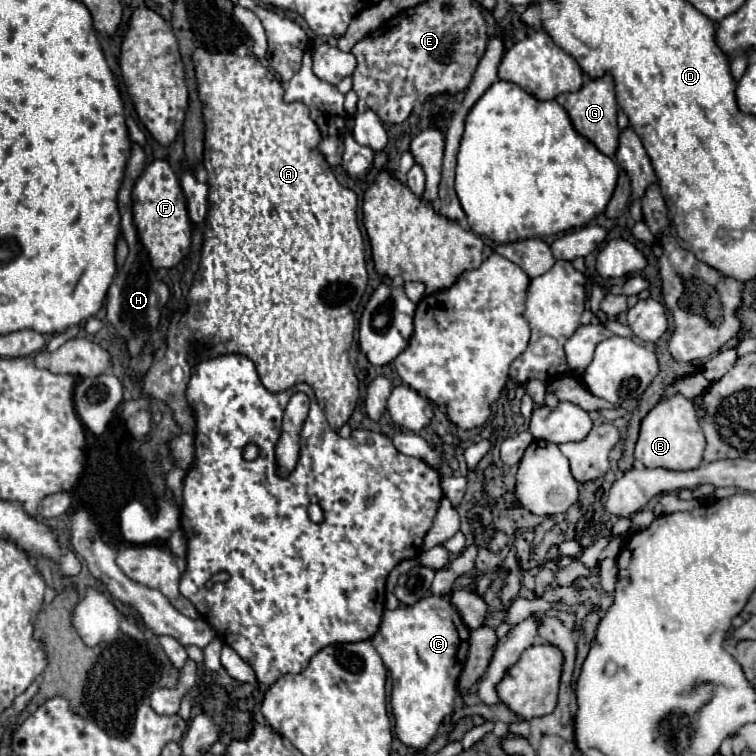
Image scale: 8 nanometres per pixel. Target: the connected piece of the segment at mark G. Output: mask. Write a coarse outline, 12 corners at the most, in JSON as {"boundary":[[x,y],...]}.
{"boundary":[[610,75],[568,93],[574,129],[614,159],[616,93]]}

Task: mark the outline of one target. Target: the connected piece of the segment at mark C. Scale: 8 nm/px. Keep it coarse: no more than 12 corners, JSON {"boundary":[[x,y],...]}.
{"boundary":[[442,597],[386,609],[372,645],[396,737],[424,753],[470,629]]}

